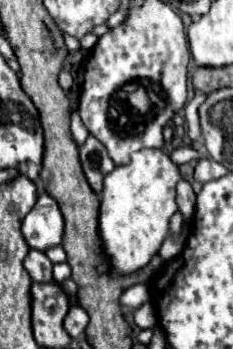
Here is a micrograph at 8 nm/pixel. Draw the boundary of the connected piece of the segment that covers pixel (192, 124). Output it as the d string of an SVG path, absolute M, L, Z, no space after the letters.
M197 93L185 107L185 119L187 119L187 133L189 139L199 139L201 129L199 129L199 105L207 99L205 93Z

